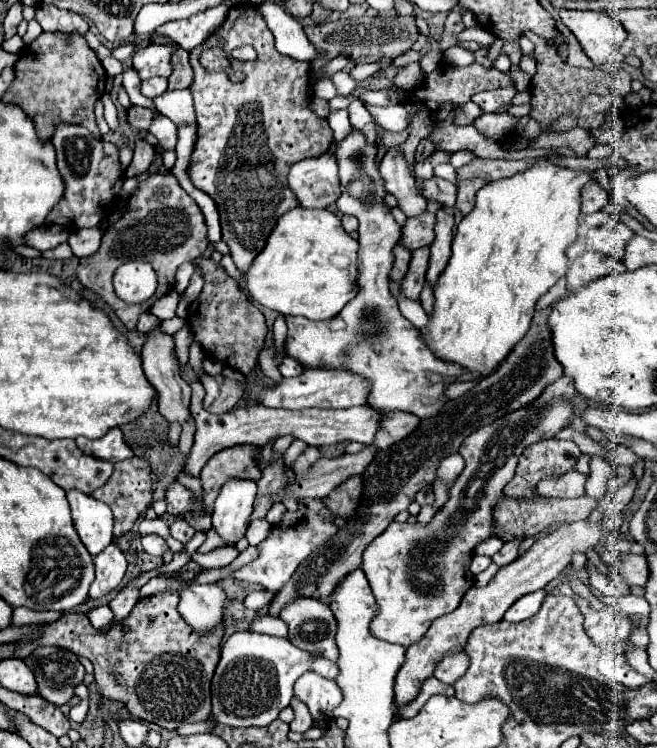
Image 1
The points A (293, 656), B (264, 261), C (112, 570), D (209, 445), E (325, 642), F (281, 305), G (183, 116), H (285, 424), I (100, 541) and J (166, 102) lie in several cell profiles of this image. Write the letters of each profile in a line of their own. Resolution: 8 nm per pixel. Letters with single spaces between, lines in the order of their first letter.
A
B F
C
D H
E
G J
I

